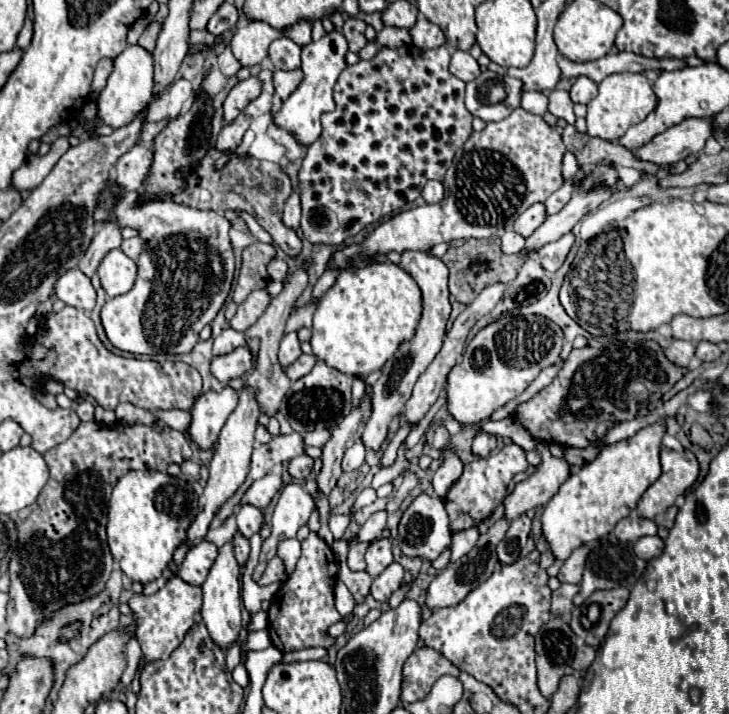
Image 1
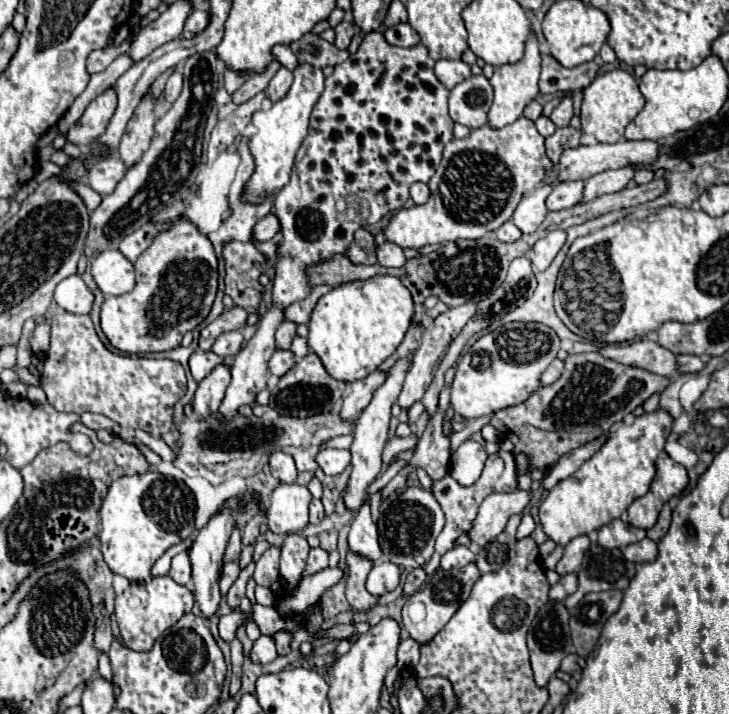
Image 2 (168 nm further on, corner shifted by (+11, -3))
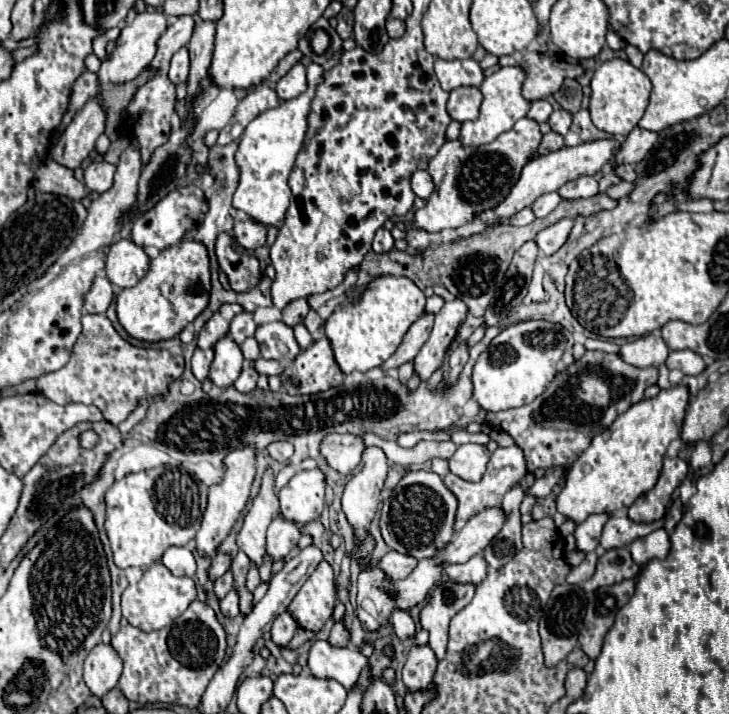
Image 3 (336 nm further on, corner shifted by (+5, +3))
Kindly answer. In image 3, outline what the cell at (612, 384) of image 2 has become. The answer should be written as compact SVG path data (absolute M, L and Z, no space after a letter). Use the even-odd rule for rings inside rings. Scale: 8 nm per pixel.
M588 350L580 360L560 372L550 382L550 388L534 402L512 410L488 412L486 422L494 430L502 430L514 438L526 456L528 472L536 468L562 468L564 474L568 474L592 438L606 430L616 416L640 402L644 390L656 384L656 380L656 368L636 368L626 364L618 354Z

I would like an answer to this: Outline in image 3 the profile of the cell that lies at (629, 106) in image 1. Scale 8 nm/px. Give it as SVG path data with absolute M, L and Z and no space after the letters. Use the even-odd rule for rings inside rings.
M612 58L604 62L592 76L592 96L590 96L590 116L598 130L604 130L614 136L626 136L630 134L640 118L644 116L648 108L650 98L650 78L640 70L634 68L628 60Z

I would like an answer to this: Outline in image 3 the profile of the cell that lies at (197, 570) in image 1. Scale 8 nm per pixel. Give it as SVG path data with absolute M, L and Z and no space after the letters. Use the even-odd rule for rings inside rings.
M170 548L162 556L162 564L174 576L194 576L196 560L188 548Z

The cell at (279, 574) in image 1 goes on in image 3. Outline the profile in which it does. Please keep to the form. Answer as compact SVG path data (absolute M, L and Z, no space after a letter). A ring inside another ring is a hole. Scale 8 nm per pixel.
M276 516L272 520L272 524L268 526L268 532L266 532L266 538L268 538L266 552L274 560L280 560L280 558L290 554L290 550L298 544L300 536L302 534L300 534L300 528L296 522L286 520L284 516Z

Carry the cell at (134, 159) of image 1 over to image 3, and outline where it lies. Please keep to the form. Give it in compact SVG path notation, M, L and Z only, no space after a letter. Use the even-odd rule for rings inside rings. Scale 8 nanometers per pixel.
M100 160L100 162L92 162L86 170L84 170L84 184L88 190L92 192L106 192L112 182L114 182L114 170L116 166L114 164L108 164L106 160Z

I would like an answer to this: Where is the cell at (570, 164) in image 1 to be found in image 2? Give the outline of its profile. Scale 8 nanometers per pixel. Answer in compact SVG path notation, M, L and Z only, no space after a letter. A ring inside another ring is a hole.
M542 182L532 192L522 196L522 200L512 216L512 222L518 226L518 230L522 234L532 234L544 222L544 218L548 214L544 200L550 194L550 190L552 190L550 182Z

